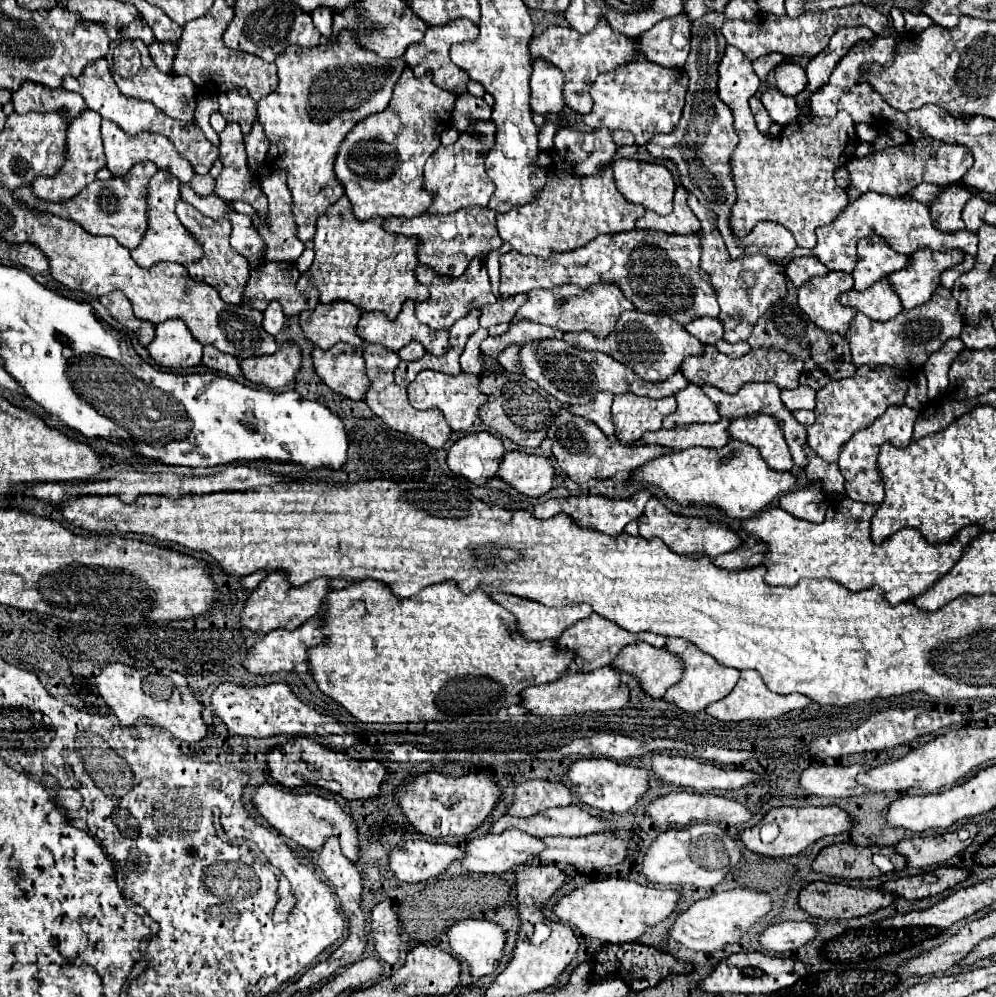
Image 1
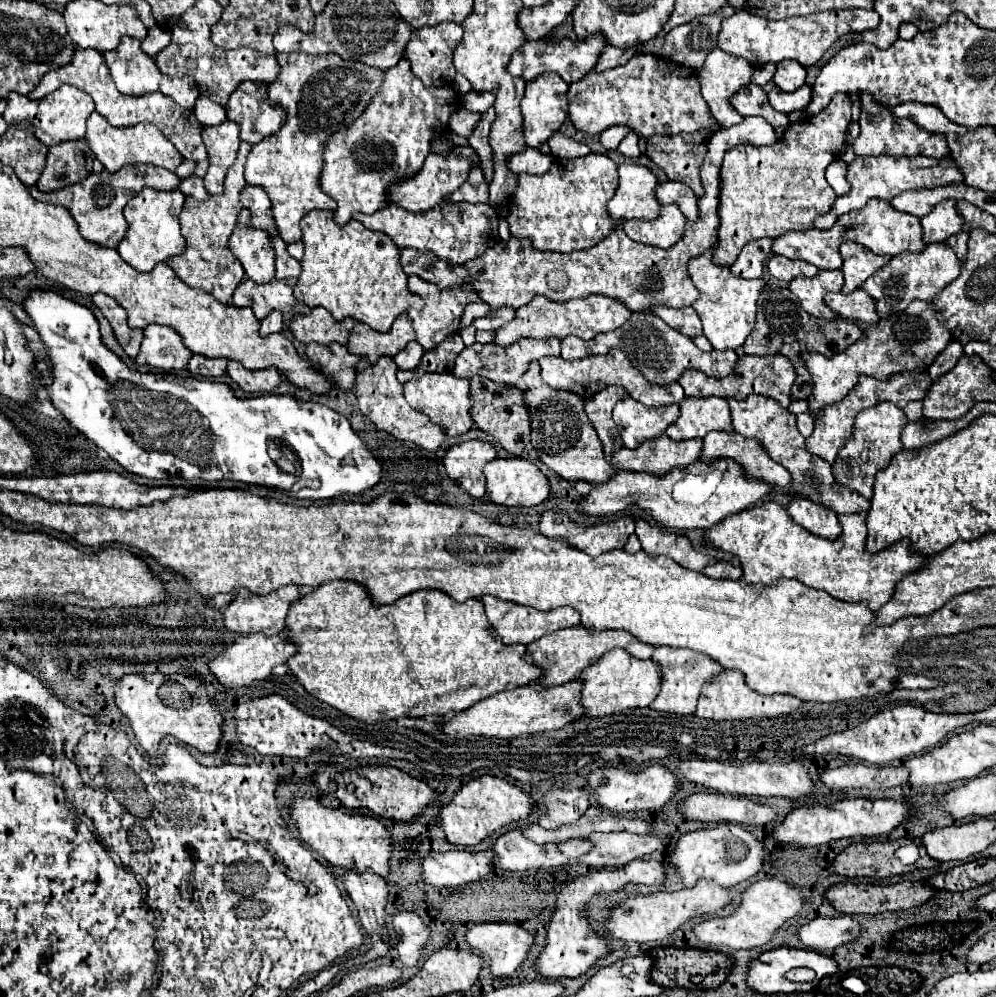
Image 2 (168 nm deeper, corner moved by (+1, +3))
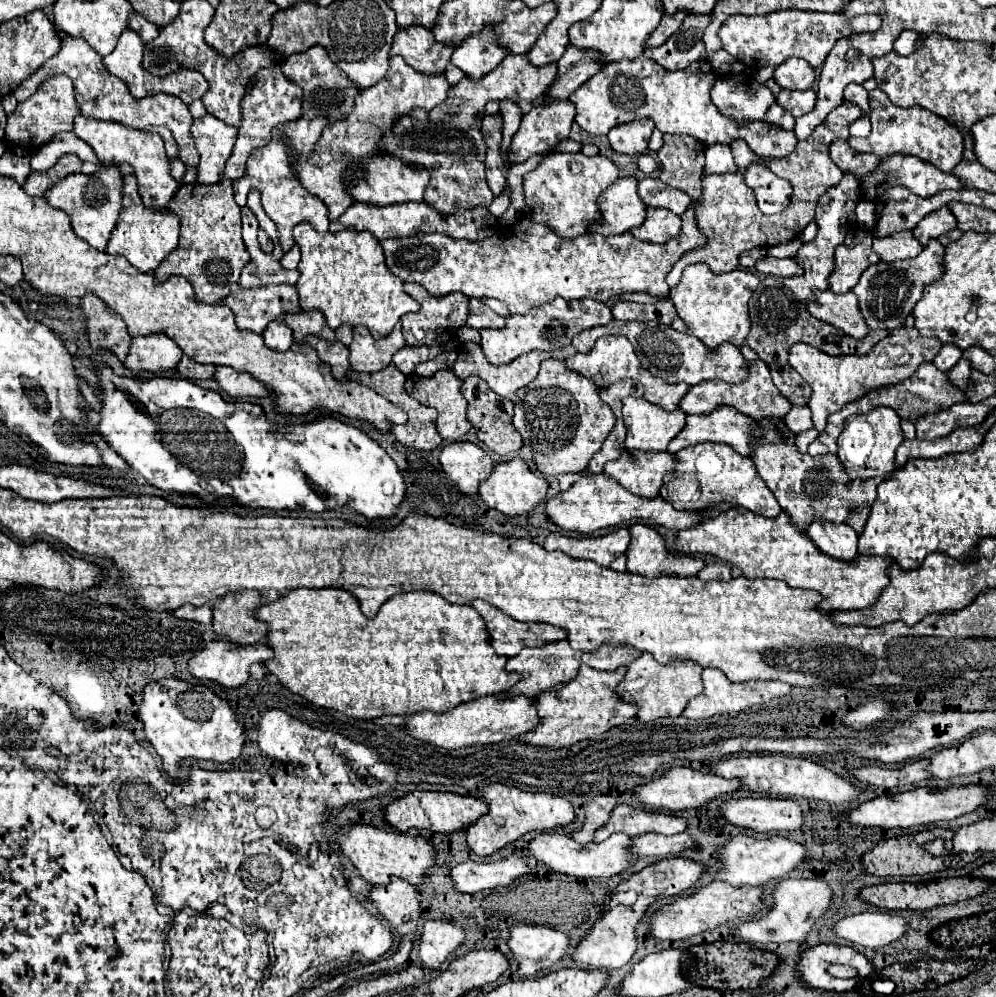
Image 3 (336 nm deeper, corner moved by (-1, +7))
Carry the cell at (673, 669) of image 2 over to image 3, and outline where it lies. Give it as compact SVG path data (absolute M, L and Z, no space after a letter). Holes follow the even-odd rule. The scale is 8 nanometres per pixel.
M643 652L641 658L637 658L629 666L623 684L619 688L619 696L639 704L637 716L643 722L653 722L655 718L661 716L681 716L689 700L703 690L701 672L703 668L699 664L693 664L691 660L685 660L685 664L657 664L657 660L649 656L649 652Z

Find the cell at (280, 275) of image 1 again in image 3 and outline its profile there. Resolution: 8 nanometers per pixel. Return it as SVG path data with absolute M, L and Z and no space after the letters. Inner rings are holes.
M275 284L269 288L233 286L233 292L223 302L233 310L241 330L257 334L263 334L271 320L301 310L297 288L293 284Z

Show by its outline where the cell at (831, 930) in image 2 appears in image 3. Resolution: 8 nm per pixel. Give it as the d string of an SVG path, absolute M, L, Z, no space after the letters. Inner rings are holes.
M865 912L845 916L833 926L833 934L851 942L853 946L879 948L895 942L907 932L905 918L889 912Z

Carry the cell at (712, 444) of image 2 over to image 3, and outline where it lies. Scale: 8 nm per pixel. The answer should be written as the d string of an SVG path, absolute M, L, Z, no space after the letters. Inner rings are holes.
M695 444L693 448L683 448L677 452L677 458L679 464L675 468L675 476L667 476L659 492L673 504L673 508L705 510L709 506L717 506L719 502L731 502L767 518L773 518L781 512L777 498L773 498L773 492L769 492L767 484L761 480L753 460L733 452L729 444ZM681 474L685 474L685 478ZM691 474L695 474L695 478Z

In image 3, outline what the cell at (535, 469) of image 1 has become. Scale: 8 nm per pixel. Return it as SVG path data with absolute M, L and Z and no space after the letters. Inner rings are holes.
M513 458L499 462L493 468L489 478L479 486L479 496L485 500L489 508L495 508L507 516L521 516L525 512L531 512L539 502L545 500L547 488L549 484L541 474L533 472L521 458Z

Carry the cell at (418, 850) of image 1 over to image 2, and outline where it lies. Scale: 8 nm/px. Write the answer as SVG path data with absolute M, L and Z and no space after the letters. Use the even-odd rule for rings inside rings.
M451 850L445 854L429 854L421 858L423 880L431 886L459 890L471 882L483 880L485 876L495 872L493 858L497 854L493 850L487 852L467 852L467 850Z

